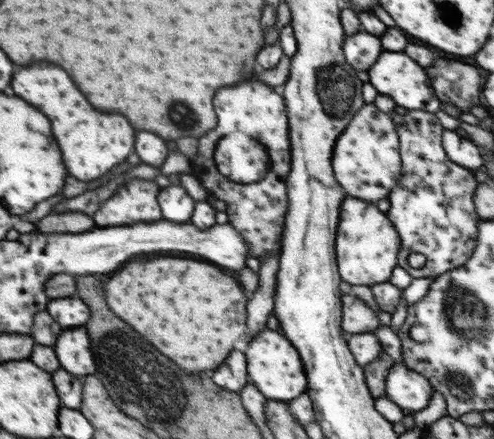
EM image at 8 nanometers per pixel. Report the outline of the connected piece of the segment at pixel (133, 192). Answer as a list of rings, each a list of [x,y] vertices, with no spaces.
[[[127,180],[119,190],[101,204],[93,220],[97,226],[127,226],[135,222],[161,220],[161,210],[157,204],[155,182],[147,180]]]

